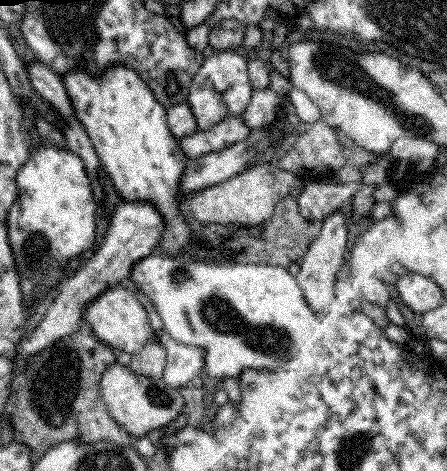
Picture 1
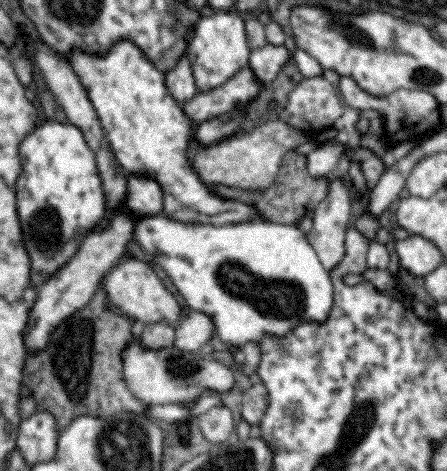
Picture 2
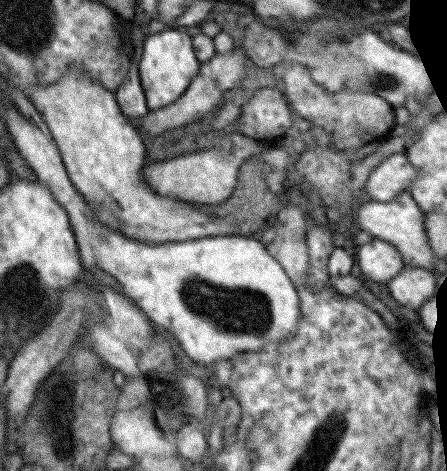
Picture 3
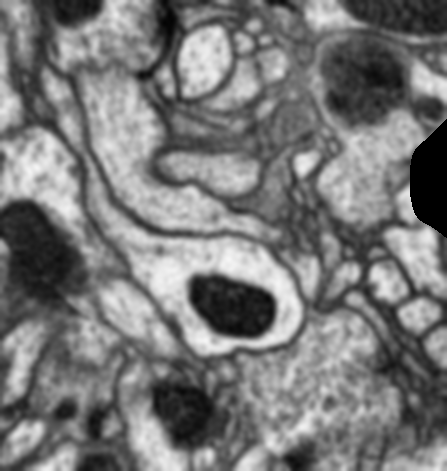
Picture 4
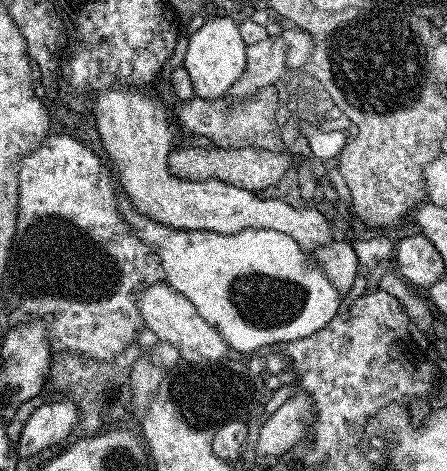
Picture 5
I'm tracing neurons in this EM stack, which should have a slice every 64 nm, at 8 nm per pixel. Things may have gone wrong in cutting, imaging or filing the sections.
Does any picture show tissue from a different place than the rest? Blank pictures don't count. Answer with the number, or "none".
none

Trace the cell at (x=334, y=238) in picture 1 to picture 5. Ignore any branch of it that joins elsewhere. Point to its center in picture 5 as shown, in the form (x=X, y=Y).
(x=339, y=264)

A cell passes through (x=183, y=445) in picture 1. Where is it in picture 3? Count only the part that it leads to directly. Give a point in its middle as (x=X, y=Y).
(x=192, y=444)

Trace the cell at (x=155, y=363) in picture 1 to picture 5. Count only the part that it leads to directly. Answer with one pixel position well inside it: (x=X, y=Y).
(x=146, y=379)

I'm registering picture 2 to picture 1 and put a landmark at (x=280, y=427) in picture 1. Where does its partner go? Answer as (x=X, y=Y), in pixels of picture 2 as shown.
(x=288, y=397)

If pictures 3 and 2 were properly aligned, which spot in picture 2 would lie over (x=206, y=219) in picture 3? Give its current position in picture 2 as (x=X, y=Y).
(x=247, y=205)

